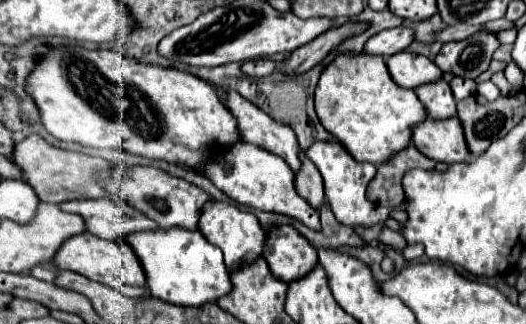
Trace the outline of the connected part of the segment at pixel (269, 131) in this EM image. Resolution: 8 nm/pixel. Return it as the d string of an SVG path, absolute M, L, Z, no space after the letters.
M233 91L227 93L227 107L237 117L243 141L283 157L283 161L295 173L301 169L297 137L289 125L271 119L267 113L263 113L253 103L245 101L239 93Z

